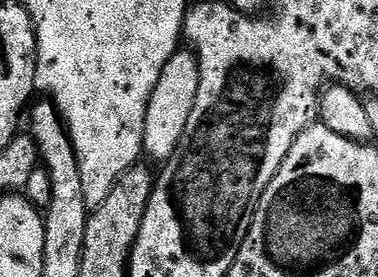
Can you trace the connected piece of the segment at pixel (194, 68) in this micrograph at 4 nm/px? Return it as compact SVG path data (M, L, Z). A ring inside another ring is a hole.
M178 50L170 58L170 62L166 62L158 78L158 86L154 86L154 94L150 94L150 102L146 110L143 150L143 155L149 156L147 157L149 161L167 162L178 150L182 142L182 134L186 130L186 122L190 122L190 110L194 110L194 102L198 98L200 63L196 61L195 51L184 51Z

